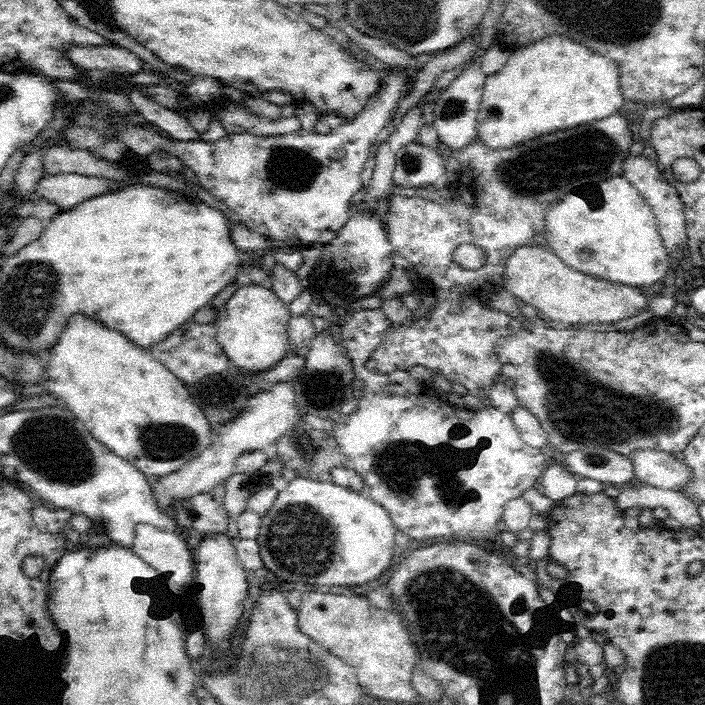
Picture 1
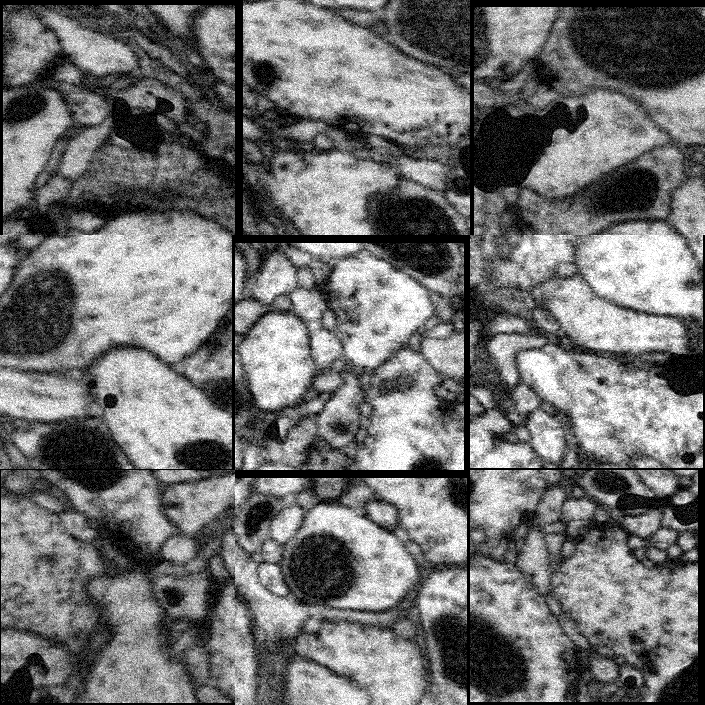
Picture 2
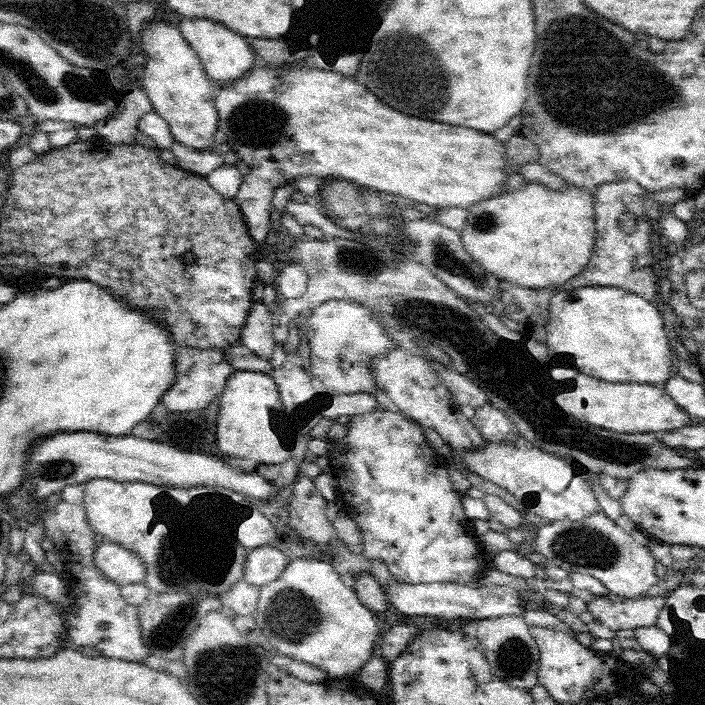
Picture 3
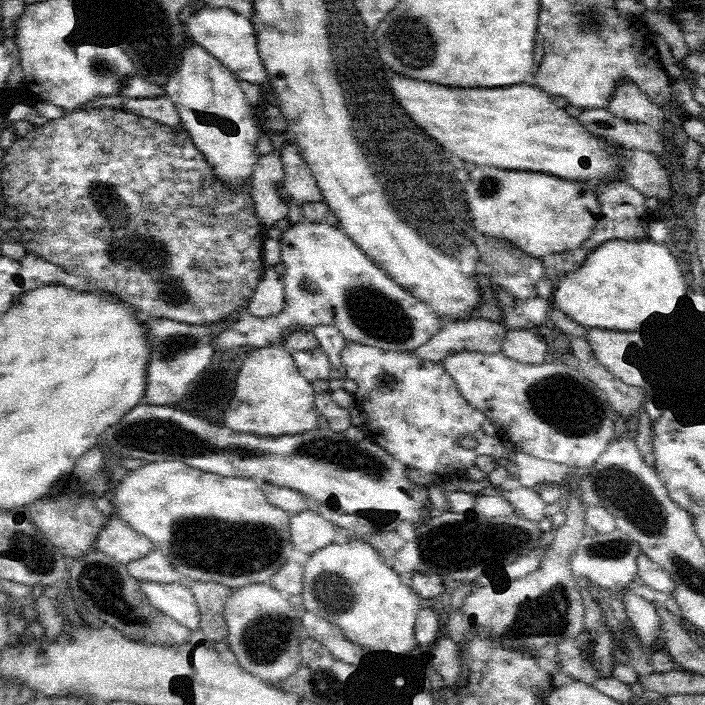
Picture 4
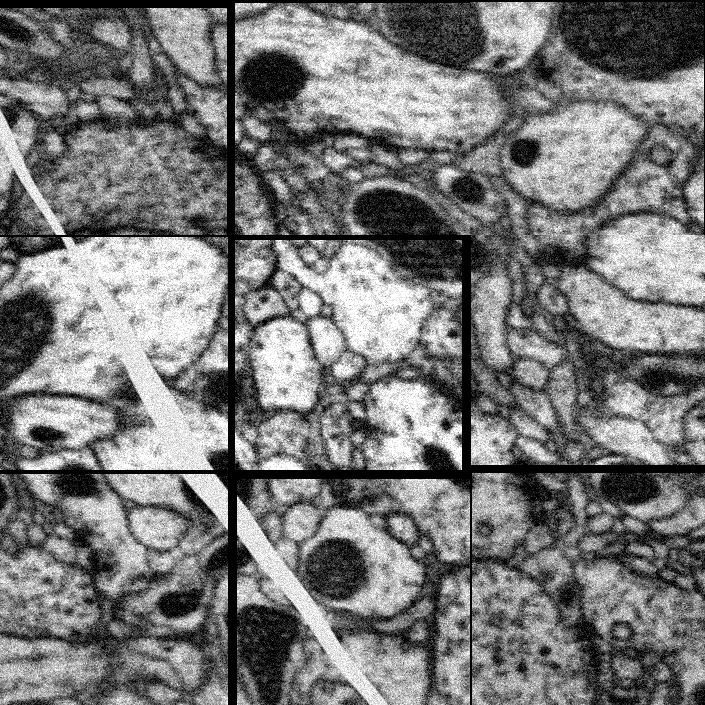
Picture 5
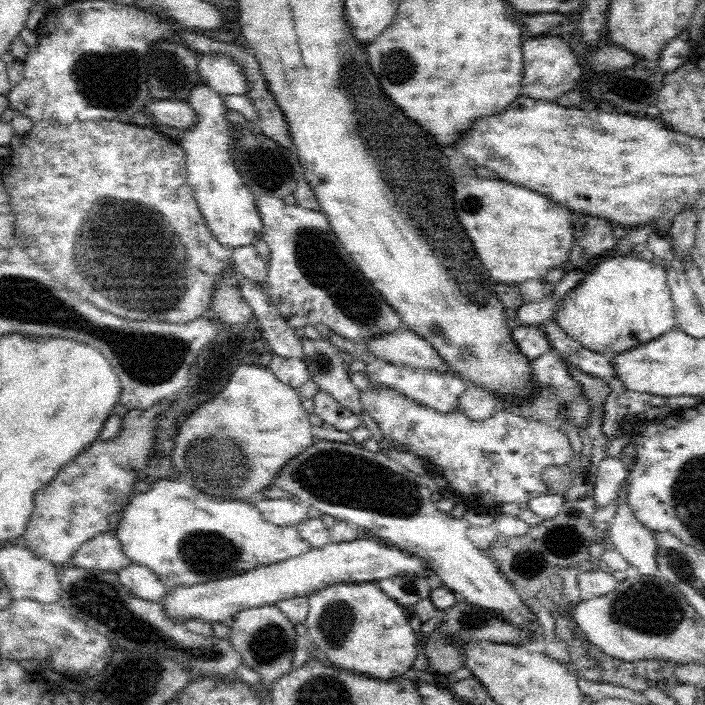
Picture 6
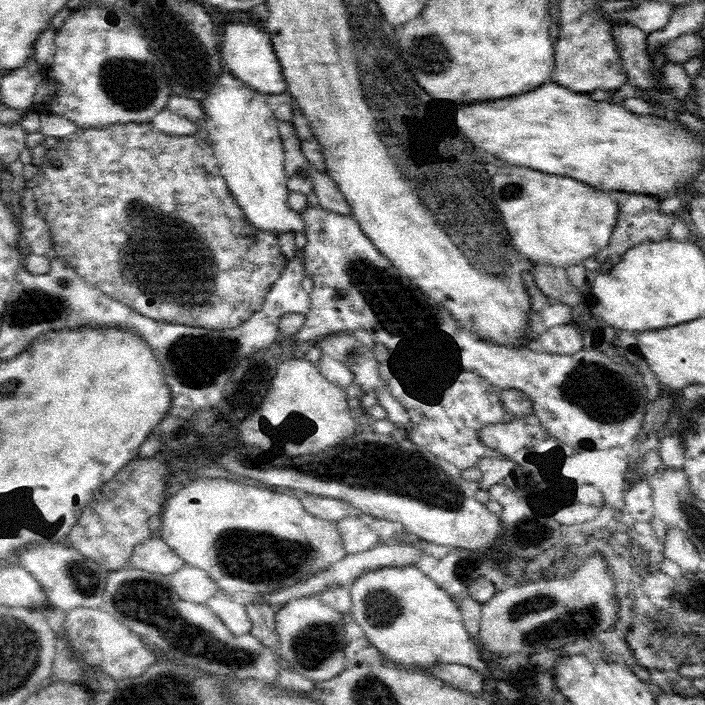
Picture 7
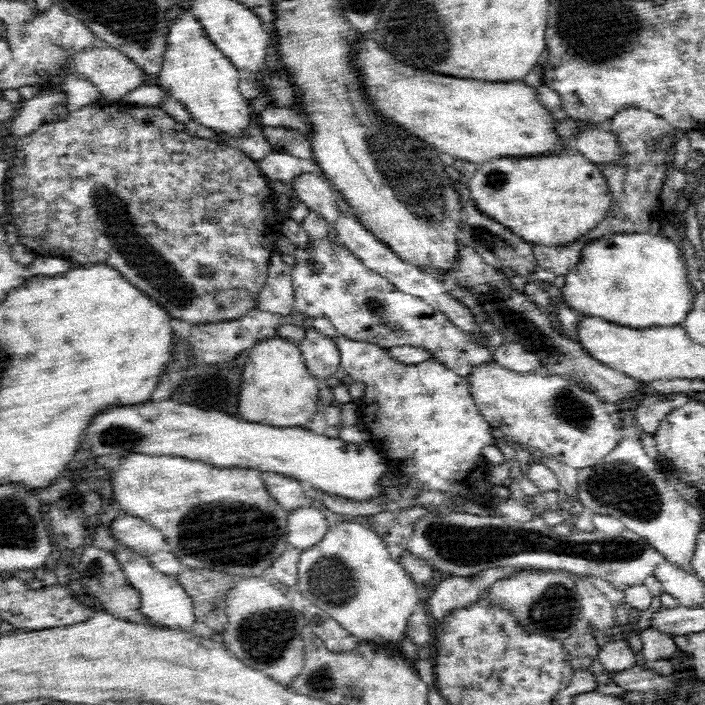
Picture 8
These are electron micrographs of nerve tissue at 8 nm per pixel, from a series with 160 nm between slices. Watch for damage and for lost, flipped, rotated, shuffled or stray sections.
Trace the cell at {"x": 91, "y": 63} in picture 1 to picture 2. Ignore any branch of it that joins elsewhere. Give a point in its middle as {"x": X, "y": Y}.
{"x": 101, "y": 55}

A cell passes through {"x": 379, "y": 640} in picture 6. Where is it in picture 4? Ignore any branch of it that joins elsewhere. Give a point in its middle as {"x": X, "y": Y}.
{"x": 349, "y": 585}

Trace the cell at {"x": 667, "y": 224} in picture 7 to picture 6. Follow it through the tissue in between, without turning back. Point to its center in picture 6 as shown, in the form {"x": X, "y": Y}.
{"x": 596, "y": 237}

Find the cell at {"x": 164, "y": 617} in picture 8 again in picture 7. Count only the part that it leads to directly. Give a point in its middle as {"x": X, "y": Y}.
{"x": 234, "y": 616}

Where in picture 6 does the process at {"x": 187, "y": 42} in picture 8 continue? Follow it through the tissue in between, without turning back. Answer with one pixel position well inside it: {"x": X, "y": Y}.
{"x": 227, "y": 205}

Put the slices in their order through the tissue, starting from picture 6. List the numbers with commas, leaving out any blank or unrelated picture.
6, 7, 4, 8, 3, 5, 2, 1

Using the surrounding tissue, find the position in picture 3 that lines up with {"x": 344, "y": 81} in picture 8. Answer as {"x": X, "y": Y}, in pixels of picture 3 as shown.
{"x": 327, "y": 126}

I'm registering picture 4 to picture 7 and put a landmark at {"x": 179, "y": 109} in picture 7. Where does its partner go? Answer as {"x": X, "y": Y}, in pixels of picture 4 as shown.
{"x": 152, "y": 101}

